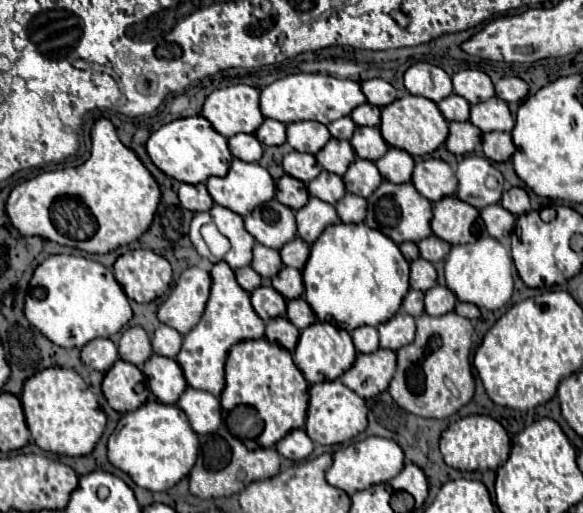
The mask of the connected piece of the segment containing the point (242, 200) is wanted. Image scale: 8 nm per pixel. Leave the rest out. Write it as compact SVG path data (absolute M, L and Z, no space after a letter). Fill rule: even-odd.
M233 159L225 177L209 177L205 185L217 205L227 207L241 217L275 197L275 183L267 169L259 163L245 163L239 159Z

